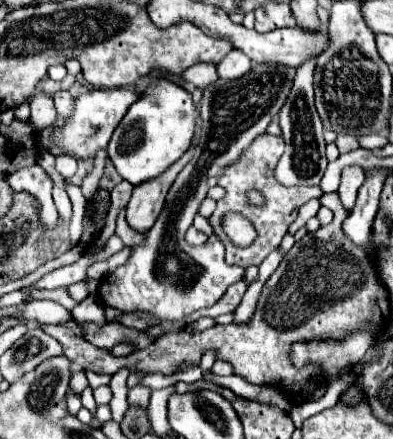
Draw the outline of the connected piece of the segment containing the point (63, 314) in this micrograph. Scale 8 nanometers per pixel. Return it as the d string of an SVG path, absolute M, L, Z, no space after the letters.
M29 301L23 315L27 319L35 319L39 323L53 323L53 325L71 319L71 313L55 301Z

